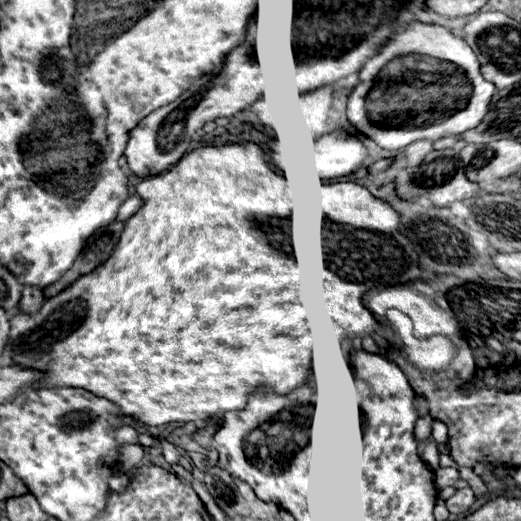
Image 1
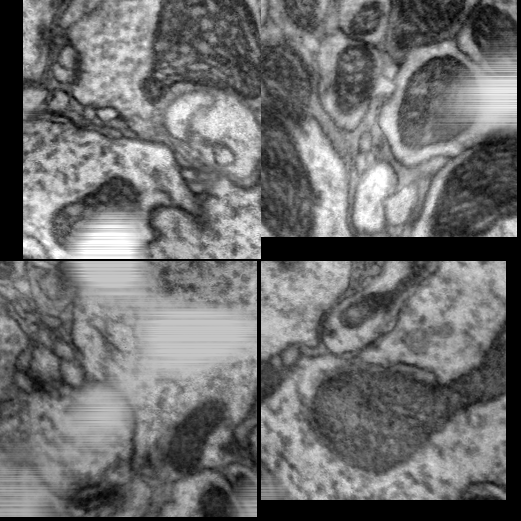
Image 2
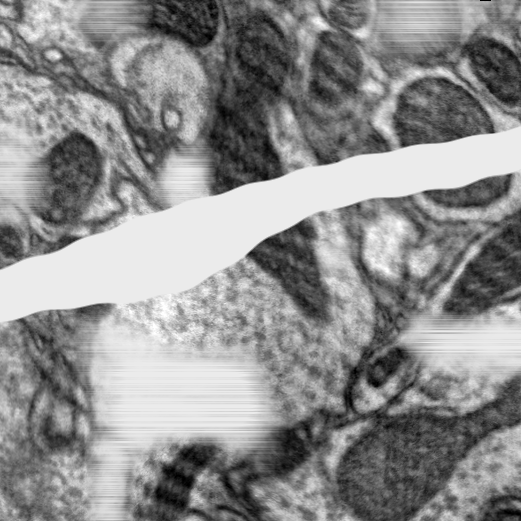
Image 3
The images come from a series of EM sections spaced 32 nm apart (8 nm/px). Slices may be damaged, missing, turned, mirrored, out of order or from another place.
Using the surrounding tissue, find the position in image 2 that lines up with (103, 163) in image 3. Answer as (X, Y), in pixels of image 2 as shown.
(143, 198)

